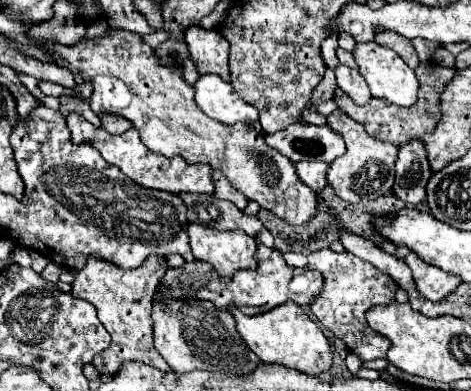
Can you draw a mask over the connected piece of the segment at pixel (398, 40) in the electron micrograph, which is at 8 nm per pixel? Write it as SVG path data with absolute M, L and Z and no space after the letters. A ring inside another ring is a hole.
M386 31L386 33L378 33L374 41L376 41L378 45L382 45L382 47L388 47L388 49L396 51L396 53L404 59L404 63L406 63L408 67L416 69L416 65L420 65L420 59L418 59L414 47L410 45L410 40L400 37L398 33L388 33L388 31Z

